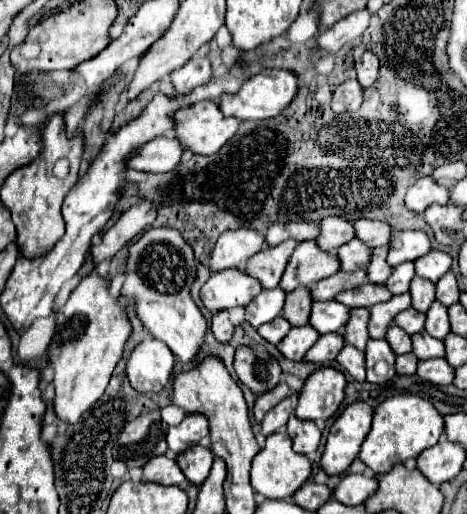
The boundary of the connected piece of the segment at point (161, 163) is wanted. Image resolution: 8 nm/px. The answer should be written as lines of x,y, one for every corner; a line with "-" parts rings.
160,137
140,147
140,151
128,159
128,167
148,173
168,173
178,167
182,155
184,147
176,137

